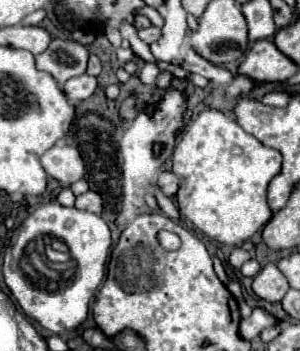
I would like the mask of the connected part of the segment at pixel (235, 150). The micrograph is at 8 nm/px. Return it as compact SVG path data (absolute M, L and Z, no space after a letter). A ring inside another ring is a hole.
M214 109L202 111L188 123L172 155L172 171L180 179L178 209L211 240L240 247L272 217L266 187L280 173L280 167L280 151L262 145L232 117Z

